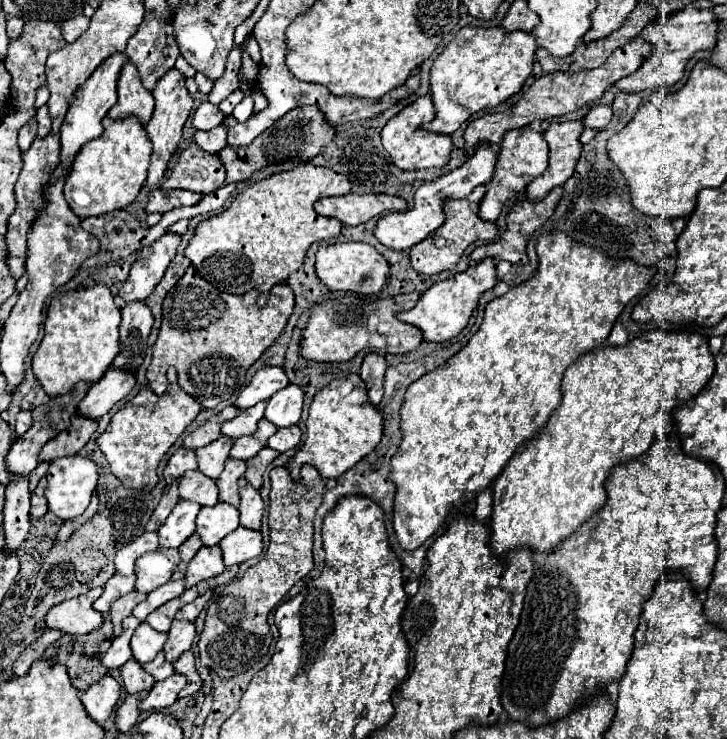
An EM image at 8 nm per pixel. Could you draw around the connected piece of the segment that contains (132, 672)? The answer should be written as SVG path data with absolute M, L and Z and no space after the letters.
M129 660L123 668L121 668L121 676L123 676L123 686L129 694L137 694L143 690L151 690L155 680L151 674L145 672L145 668L137 662L137 660Z

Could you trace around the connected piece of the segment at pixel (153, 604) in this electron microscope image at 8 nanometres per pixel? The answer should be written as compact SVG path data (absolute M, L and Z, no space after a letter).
M183 578L165 582L163 586L155 588L153 592L149 592L149 596L147 596L141 604L137 604L137 606L135 606L133 616L135 616L135 618L145 620L145 616L147 616L147 614L151 614L151 612L153 612L155 608L159 608L161 604L165 604L165 602L169 602L169 600L173 600L173 598L181 596L181 592L183 592L183 590L185 590L185 580L183 580Z

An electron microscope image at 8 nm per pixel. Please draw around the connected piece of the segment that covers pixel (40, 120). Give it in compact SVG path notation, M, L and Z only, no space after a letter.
M46 104L36 110L35 118L39 127L36 138L43 138L51 132L52 125L52 120Z

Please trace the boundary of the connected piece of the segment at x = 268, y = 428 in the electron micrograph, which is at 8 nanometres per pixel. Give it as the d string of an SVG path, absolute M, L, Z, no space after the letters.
M261 418L257 430L251 436L243 436L243 438L235 440L235 444L231 448L231 456L241 458L241 460L249 460L249 458L257 456L259 450L267 446L267 440L275 434L275 430L277 430L275 424L271 424L267 418Z

